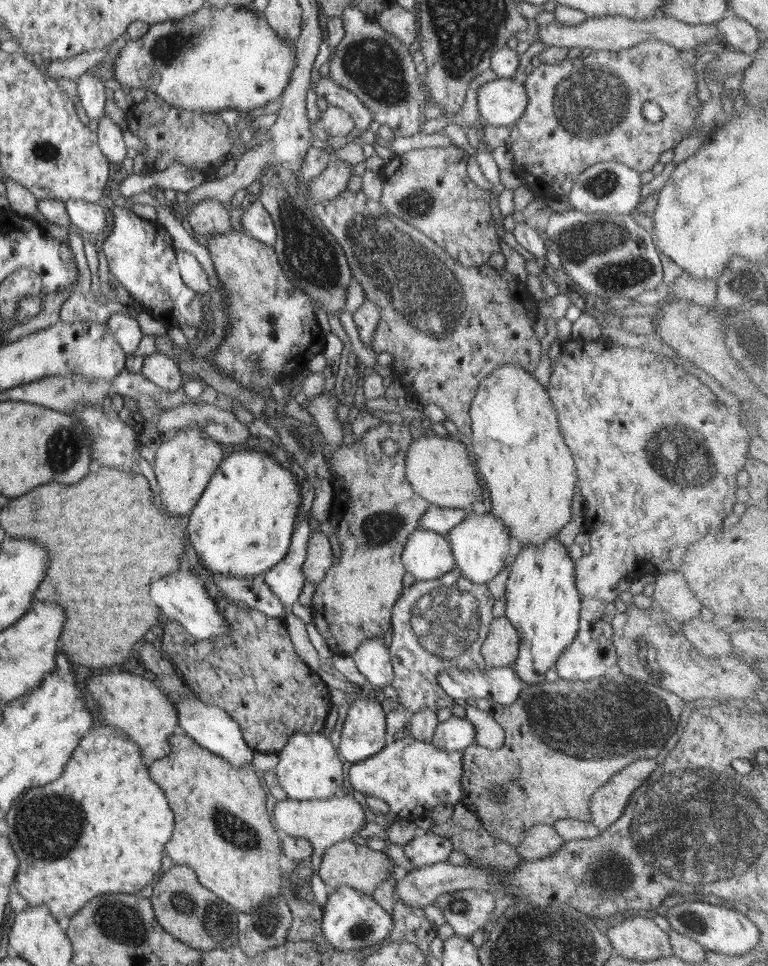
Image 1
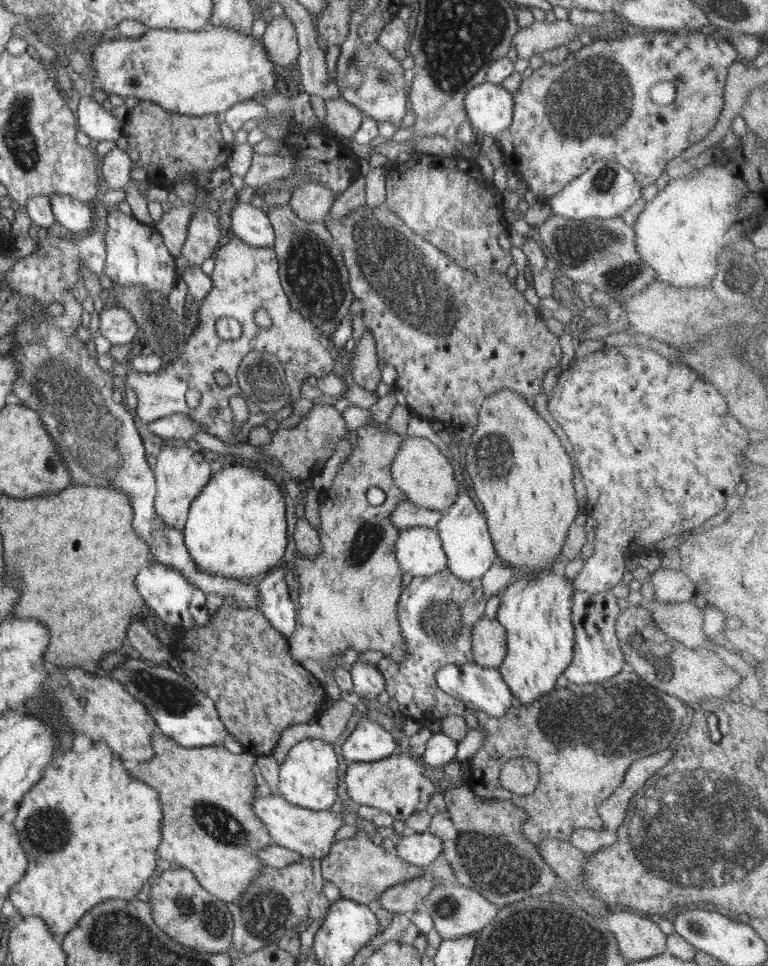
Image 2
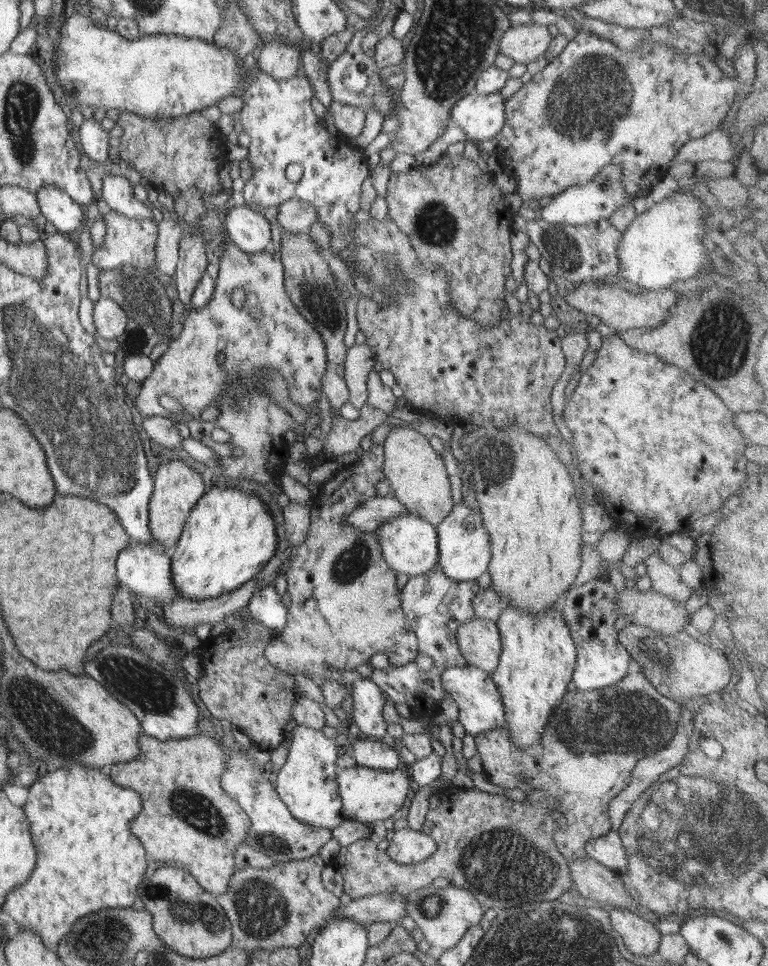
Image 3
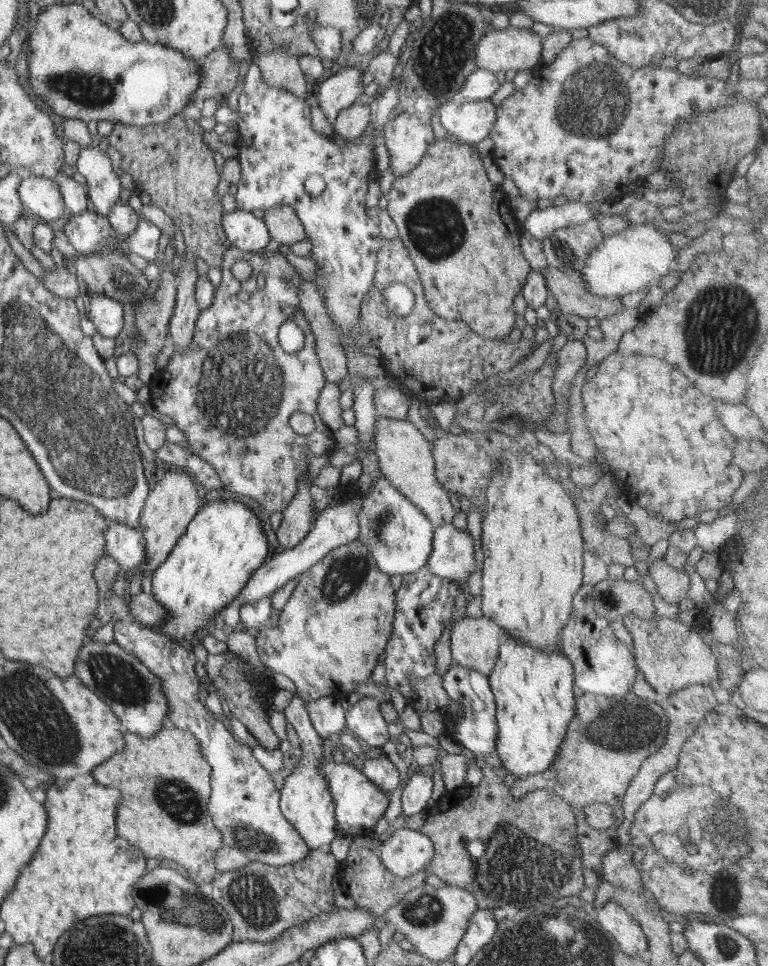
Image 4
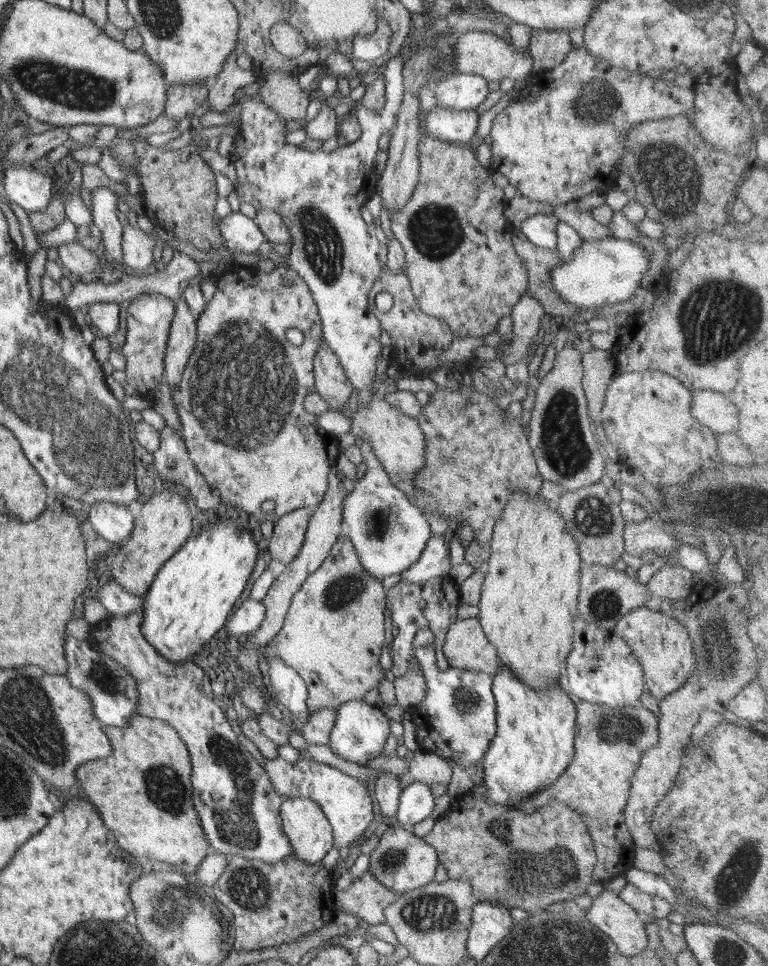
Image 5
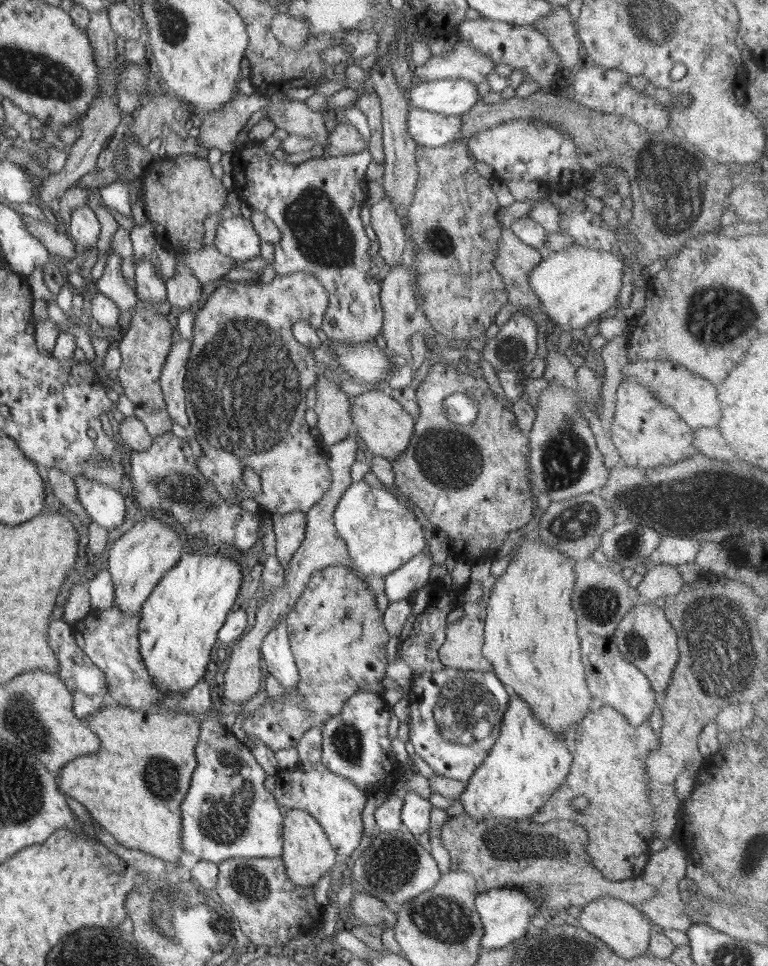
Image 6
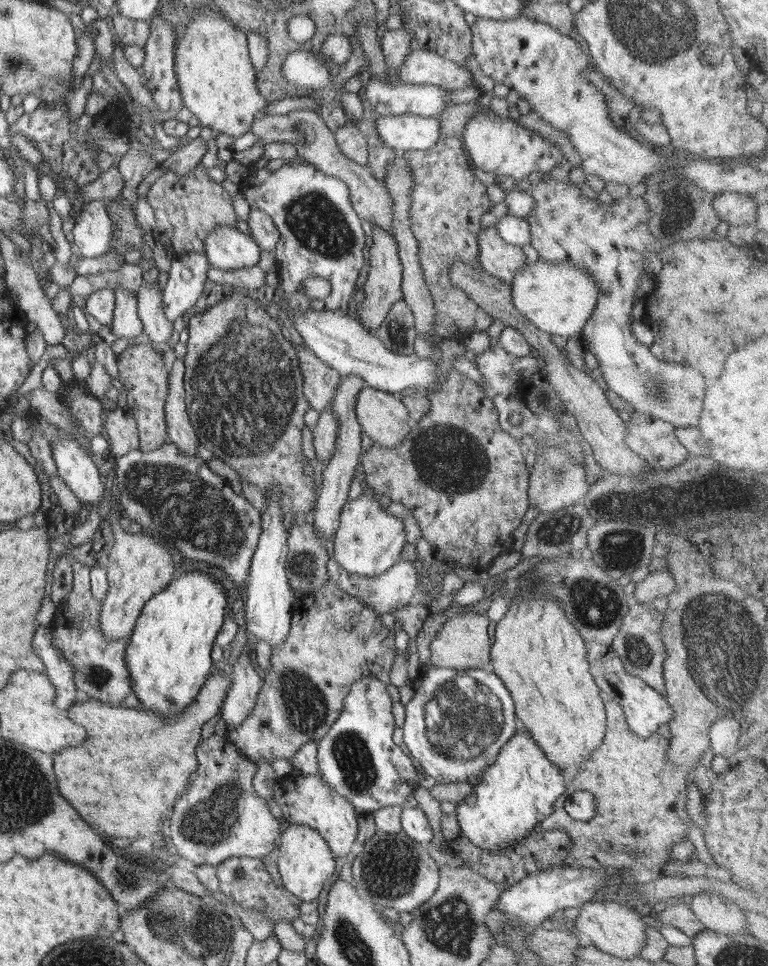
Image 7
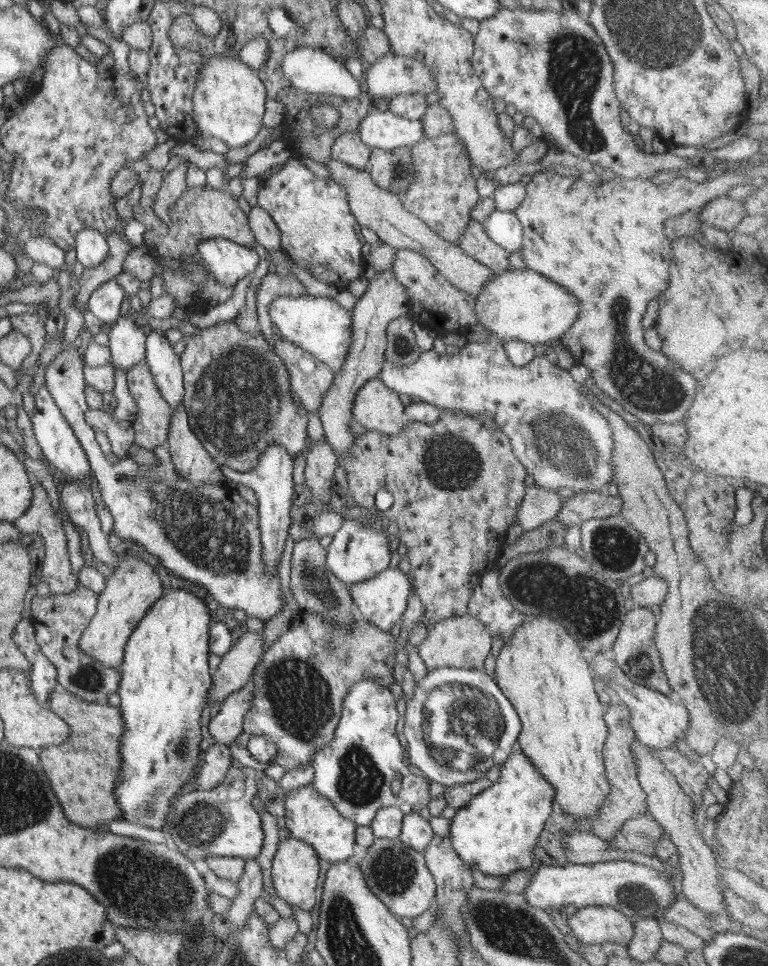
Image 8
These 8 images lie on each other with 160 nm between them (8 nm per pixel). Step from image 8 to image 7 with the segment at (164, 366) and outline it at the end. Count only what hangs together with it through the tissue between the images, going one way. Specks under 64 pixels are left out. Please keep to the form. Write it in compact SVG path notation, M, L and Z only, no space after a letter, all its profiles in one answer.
M144 282L137 294L137 315L143 324L143 330L149 336L150 346L160 351L163 356L168 348L169 339L173 332L173 322L166 318L162 306L163 292L160 282Z

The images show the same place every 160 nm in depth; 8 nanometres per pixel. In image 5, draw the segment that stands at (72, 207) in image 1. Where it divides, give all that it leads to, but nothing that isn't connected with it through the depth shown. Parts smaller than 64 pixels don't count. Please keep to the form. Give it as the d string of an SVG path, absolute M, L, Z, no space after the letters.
M29 163L22 167L13 165L4 170L4 190L7 199L21 206L25 211L44 210L54 195L50 174L41 174Z

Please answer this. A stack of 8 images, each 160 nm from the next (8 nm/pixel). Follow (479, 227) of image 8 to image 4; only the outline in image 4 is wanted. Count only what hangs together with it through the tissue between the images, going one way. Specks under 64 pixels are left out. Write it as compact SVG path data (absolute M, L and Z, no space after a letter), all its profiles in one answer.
M548 265L541 273L547 288L556 298L558 312L577 314L586 318L594 315L598 319L603 319L624 311L620 298L592 294L578 271Z

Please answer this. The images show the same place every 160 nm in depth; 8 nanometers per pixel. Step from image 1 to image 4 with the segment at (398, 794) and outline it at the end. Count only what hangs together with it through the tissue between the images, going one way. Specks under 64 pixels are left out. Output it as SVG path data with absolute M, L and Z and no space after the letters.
M328 762L321 766L321 769L335 802L338 832L353 836L369 833L386 812L390 804L390 796L376 784L372 784L360 769L347 762L344 764Z

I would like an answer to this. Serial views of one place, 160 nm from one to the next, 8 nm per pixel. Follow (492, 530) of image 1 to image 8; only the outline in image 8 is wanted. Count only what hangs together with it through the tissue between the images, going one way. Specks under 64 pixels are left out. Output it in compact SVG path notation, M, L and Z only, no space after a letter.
M390 568L380 575L376 574L370 580L355 582L349 586L349 593L360 621L372 623L382 631L390 631L390 628L401 619L402 613L406 610L408 596L412 591L411 584L410 577L407 577L399 568Z

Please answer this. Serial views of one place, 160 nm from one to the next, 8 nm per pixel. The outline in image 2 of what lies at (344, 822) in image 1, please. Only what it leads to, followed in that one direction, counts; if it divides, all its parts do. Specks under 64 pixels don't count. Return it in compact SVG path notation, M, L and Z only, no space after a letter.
M255 792L253 809L260 820L266 825L271 834L272 844L278 844L299 852L302 857L321 859L330 852L336 832L344 826L344 814L328 810L312 810L291 805L284 797L269 794L268 797L260 797L260 792Z

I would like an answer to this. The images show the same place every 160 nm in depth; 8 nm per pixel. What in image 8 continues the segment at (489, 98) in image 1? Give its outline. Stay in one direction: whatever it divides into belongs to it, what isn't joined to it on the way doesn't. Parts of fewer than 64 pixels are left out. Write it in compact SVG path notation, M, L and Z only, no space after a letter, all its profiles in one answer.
M375 108L362 119L358 131L369 147L384 150L412 147L425 138L425 126L420 119L410 120Z

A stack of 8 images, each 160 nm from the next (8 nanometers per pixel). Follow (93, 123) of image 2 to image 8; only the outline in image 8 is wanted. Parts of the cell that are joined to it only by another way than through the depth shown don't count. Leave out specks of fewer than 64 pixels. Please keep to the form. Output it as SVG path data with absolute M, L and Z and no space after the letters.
M119 316L108 329L109 347L114 368L126 374L129 368L145 360L148 333L138 325L135 317Z

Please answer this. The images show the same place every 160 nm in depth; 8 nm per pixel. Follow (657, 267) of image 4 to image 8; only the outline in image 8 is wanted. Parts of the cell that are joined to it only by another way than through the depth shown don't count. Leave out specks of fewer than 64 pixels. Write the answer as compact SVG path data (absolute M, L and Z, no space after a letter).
M510 268L506 272L496 274L495 278L483 288L482 294L476 296L474 313L478 323L490 329L492 334L502 338L504 343L510 339L518 339L542 349L546 344L552 340L557 340L572 328L578 316L578 302L576 300L577 298L569 290L557 282L543 277L535 270Z

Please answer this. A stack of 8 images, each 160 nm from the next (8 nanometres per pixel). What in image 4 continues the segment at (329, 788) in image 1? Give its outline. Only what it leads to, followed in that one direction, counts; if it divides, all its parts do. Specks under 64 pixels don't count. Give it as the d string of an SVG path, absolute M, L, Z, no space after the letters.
M298 694L290 700L290 704L285 708L284 713L287 722L296 730L301 740L302 754L296 766L290 772L290 776L285 778L280 793L280 808L282 814L292 823L292 826L300 833L300 836L306 841L310 850L327 849L328 845L337 835L337 820L335 817L335 802L330 794L326 776L322 774L321 766L325 764L323 756L323 740L321 734L311 723L306 700Z

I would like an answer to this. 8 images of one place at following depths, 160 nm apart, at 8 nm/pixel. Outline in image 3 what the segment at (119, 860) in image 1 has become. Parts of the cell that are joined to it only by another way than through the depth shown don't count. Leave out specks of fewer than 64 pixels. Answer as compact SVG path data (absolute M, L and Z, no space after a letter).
M68 761L57 769L49 769L28 787L28 798L23 809L36 849L36 864L26 882L6 895L1 910L16 920L20 931L31 930L38 934L46 942L45 945L53 950L78 918L102 908L132 906L148 868L144 846L137 836L130 834L130 820L142 810L140 794L114 784L108 775L105 768Z

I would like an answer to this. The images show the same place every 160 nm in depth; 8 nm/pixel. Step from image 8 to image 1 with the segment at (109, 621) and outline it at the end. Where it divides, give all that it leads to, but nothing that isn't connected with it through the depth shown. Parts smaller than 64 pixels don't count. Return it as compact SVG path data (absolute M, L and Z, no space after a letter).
M186 427L164 437L163 443L155 452L155 475L160 487L160 499L162 506L174 516L190 516L194 506L202 497L212 475L217 471L220 463L224 460L220 443L216 442L206 431L200 427Z

